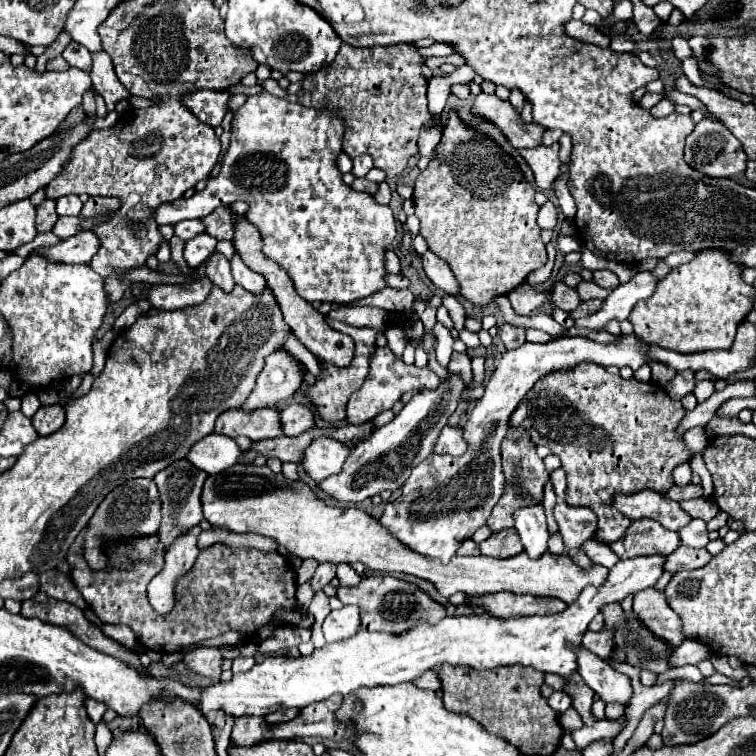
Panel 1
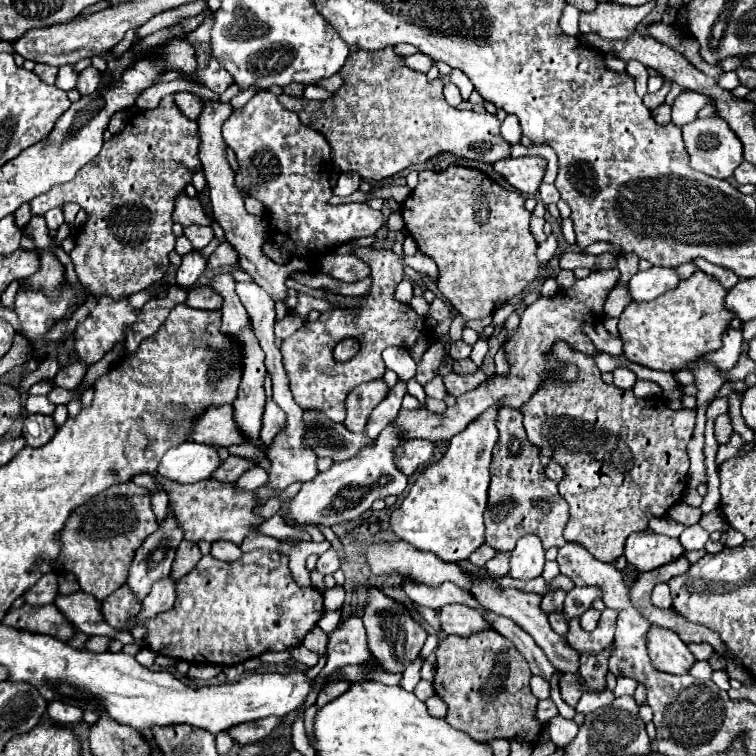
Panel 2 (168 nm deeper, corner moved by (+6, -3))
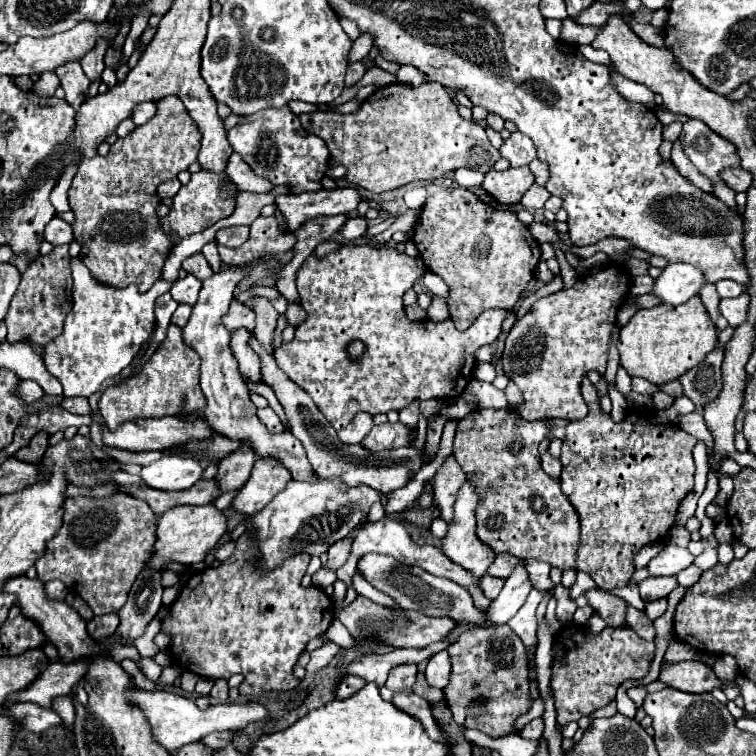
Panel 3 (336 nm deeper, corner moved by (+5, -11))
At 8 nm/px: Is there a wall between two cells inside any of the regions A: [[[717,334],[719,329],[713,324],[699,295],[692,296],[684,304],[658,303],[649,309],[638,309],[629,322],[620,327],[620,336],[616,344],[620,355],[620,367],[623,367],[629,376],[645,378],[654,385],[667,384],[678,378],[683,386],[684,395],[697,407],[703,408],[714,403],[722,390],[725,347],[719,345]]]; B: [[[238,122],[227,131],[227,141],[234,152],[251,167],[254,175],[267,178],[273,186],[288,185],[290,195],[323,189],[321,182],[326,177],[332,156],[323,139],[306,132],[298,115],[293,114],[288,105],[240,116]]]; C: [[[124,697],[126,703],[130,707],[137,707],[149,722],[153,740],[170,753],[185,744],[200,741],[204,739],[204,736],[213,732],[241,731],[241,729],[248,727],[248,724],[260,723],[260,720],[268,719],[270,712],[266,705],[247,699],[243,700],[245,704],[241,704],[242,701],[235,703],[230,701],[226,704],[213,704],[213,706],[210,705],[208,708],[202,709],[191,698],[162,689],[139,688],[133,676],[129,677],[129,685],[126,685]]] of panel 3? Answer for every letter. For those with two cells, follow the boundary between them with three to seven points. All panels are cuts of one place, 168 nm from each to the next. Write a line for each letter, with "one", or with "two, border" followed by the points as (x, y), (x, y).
A: two, border (718, 344), (699, 363), (685, 371), (678, 378)
B: one
C: one

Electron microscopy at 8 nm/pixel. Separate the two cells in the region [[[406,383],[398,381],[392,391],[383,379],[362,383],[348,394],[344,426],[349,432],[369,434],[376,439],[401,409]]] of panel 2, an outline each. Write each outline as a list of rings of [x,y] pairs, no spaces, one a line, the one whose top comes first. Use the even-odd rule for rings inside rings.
[[[383,379],[362,383],[348,394],[344,426],[349,432],[365,432],[368,419],[376,406],[386,398],[388,387]]]
[[[398,381],[392,391],[387,393],[386,398],[372,411],[365,428],[365,434],[369,434],[370,438],[375,440],[386,425],[392,423],[401,409],[402,398],[407,394],[406,386],[405,382]]]

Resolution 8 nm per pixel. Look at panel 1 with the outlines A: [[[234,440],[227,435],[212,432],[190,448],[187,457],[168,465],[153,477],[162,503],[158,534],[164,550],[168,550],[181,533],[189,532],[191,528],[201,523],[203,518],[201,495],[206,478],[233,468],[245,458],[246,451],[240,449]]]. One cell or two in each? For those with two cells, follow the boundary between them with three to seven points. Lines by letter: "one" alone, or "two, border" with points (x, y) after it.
A: two, border (185, 458), (197, 468), (208, 476)

